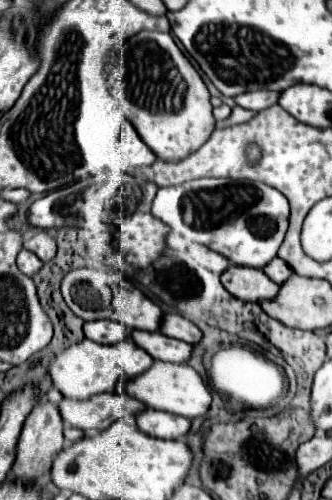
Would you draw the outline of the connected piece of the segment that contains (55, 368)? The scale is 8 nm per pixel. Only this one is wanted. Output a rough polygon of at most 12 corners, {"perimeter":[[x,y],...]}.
{"perimeter":[[88,338],[50,364],[54,386],[74,400],[114,392],[154,358],[132,340]]}

